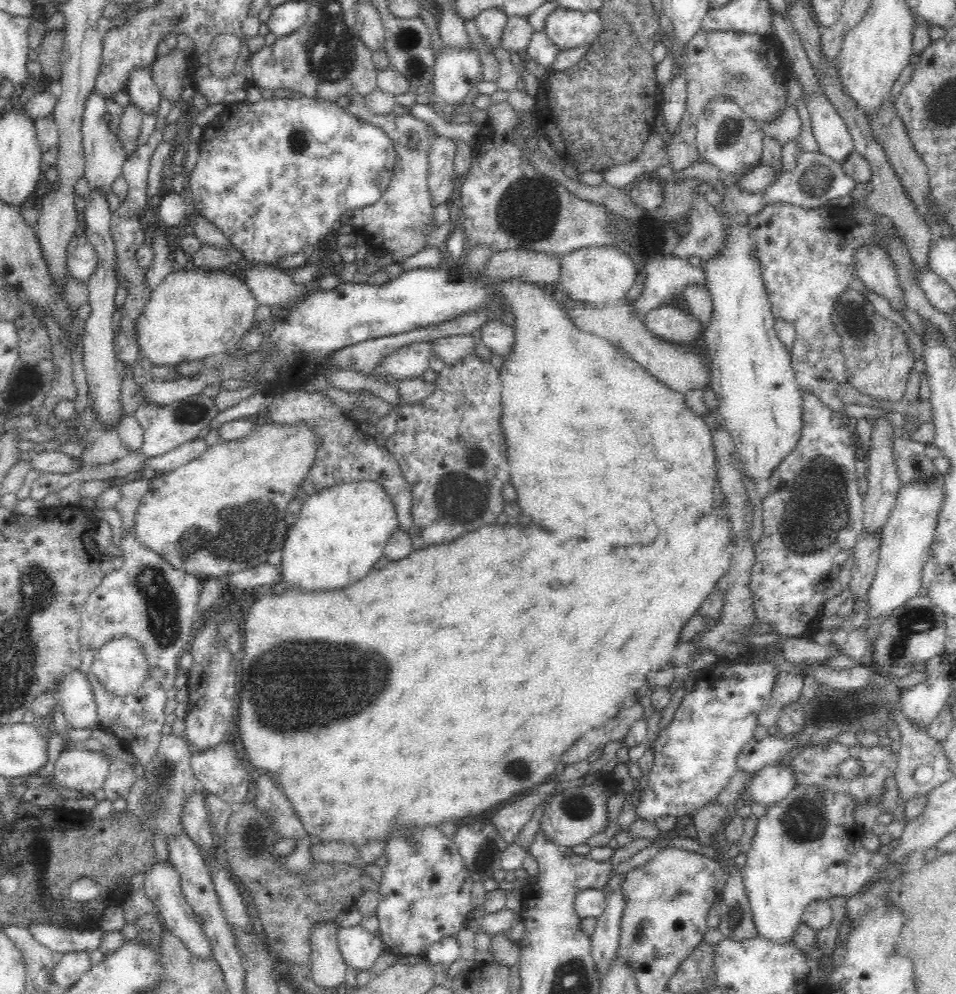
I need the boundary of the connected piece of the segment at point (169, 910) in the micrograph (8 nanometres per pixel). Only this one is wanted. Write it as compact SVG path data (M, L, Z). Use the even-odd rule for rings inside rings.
M156 859L145 872L145 881L143 884L146 895L154 904L154 908L160 912L164 918L164 926L170 929L170 932L184 941L188 945L188 949L198 955L198 957L212 957L212 952L206 937L201 929L200 919L193 911L190 903L182 892L182 883L180 883L180 873L176 867L172 866L170 859L166 862Z

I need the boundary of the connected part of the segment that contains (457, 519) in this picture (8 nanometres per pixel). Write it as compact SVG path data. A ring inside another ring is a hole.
M468 351L462 355L462 358L454 364L446 365L445 368L438 374L434 381L434 390L428 398L424 400L407 404L406 406L396 407L398 411L397 429L392 436L386 438L385 447L391 452L391 455L398 462L403 477L408 483L411 492L412 508L410 508L410 515L413 518L413 527L418 536L424 540L424 546L431 544L438 544L441 542L456 540L461 534L474 530L482 524L492 524L496 520L496 516L502 512L502 484L508 482L508 461L507 448L504 444L503 432L501 429L501 392L502 385L500 381L500 374L498 368L489 362L480 358L476 351Z

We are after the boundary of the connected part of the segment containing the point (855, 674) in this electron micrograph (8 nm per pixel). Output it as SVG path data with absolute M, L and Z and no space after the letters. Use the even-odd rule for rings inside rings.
M810 663L802 676L812 675L819 683L826 683L834 689L855 689L870 683L872 667L867 663L855 664L850 668L833 669L821 663Z

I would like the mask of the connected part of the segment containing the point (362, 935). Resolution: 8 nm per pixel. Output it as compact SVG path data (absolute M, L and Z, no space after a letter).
M359 924L337 927L337 939L345 963L357 972L372 968L380 952L385 950L381 937L366 932Z

